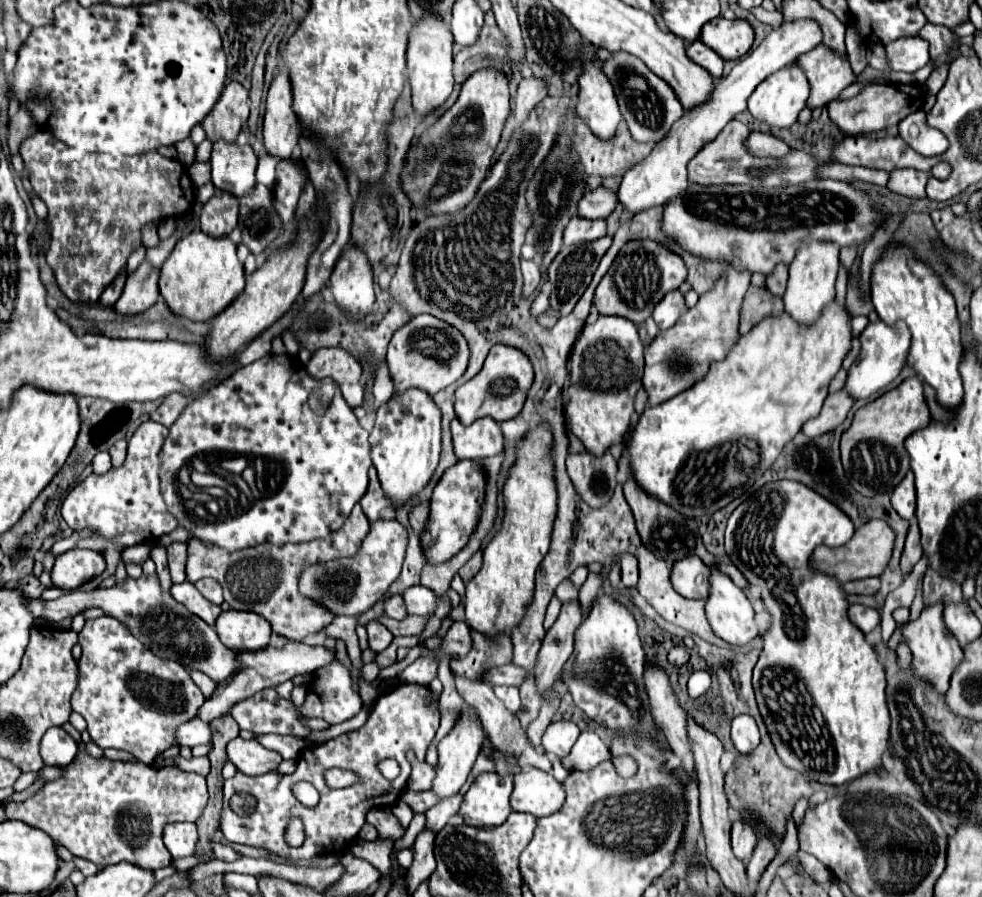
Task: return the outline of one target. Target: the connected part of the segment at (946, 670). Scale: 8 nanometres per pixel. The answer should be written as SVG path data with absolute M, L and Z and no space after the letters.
M935 604L935 606L925 608L915 622L901 624L899 630L901 630L903 642L907 642L911 654L913 654L911 670L913 670L915 678L921 682L929 682L929 686L933 686L937 692L945 694L949 690L949 680L951 680L957 664L961 662L963 650L957 646L957 640L949 634L949 630L943 624L943 606Z

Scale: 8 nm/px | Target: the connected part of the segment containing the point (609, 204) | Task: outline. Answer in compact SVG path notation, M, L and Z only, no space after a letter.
M597 188L593 192L585 192L585 196L579 200L577 216L585 220L599 220L607 218L617 206L617 196L605 188Z

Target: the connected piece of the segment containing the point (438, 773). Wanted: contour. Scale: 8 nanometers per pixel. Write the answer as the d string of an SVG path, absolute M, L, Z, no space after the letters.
M465 706L463 712L461 712L461 718L455 722L455 728L451 730L449 736L445 736L441 742L439 742L439 762L437 762L437 770L435 770L435 780L433 780L433 786L431 786L431 792L439 798L439 800L445 800L449 796L455 796L461 786L465 784L467 780L467 774L471 772L471 766L477 758L477 754L481 752L481 744L485 740L485 732L479 724L479 718L475 714L473 708Z

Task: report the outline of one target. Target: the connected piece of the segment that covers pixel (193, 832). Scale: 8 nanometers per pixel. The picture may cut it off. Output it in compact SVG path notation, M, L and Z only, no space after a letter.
M177 822L177 824L169 824L165 828L163 834L165 846L171 852L173 858L185 858L185 856L193 856L197 850L197 826L191 822Z

